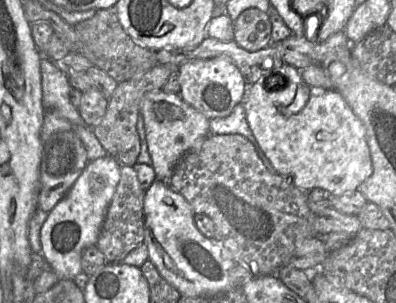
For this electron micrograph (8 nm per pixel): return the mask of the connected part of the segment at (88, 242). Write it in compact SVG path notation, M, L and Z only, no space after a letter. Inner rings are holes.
M107 154L89 161L66 195L48 213L40 232L42 254L59 280L73 280L83 272L82 253L87 247L96 245L120 177L121 164L113 156Z

